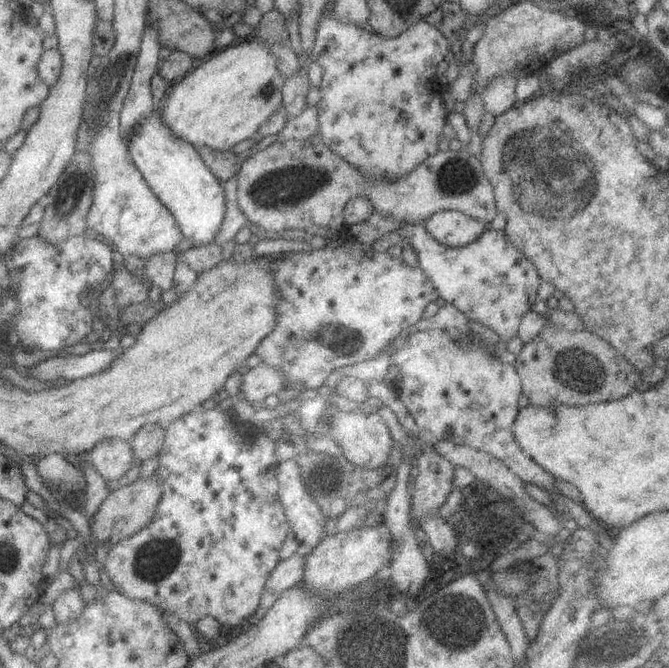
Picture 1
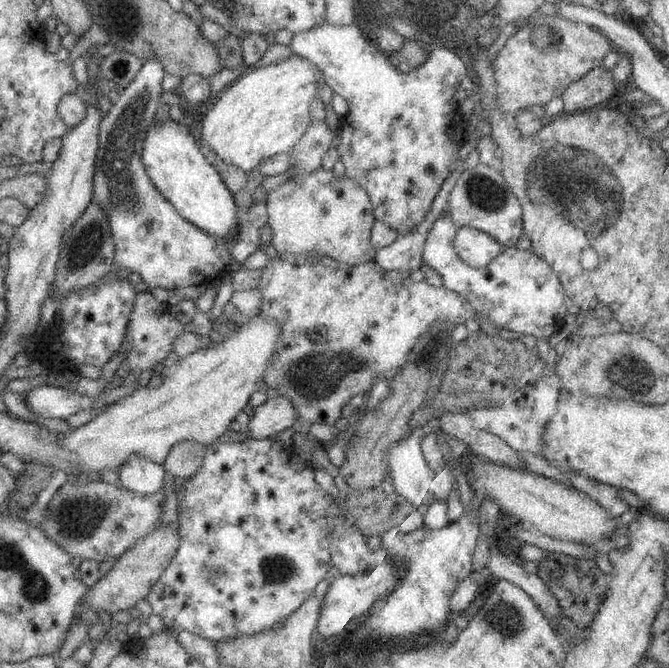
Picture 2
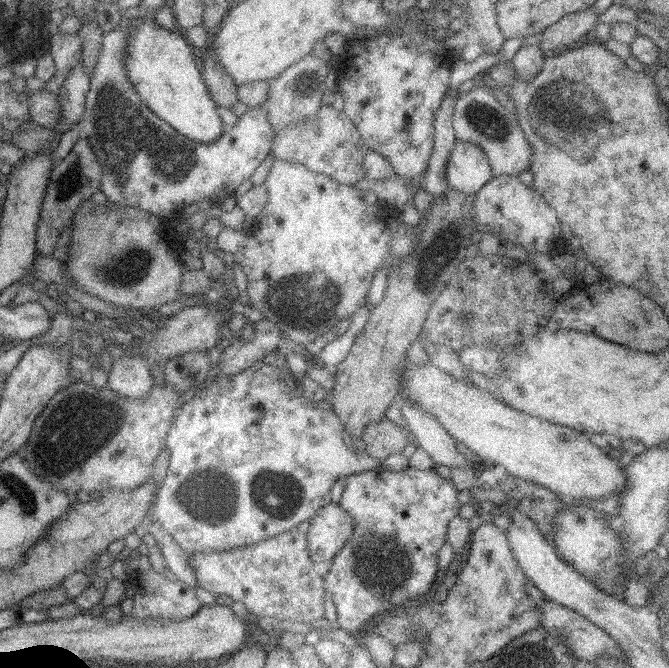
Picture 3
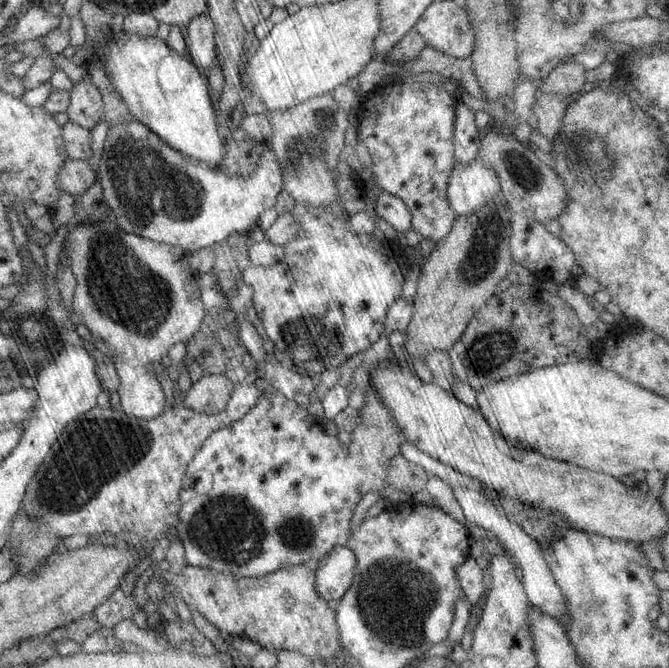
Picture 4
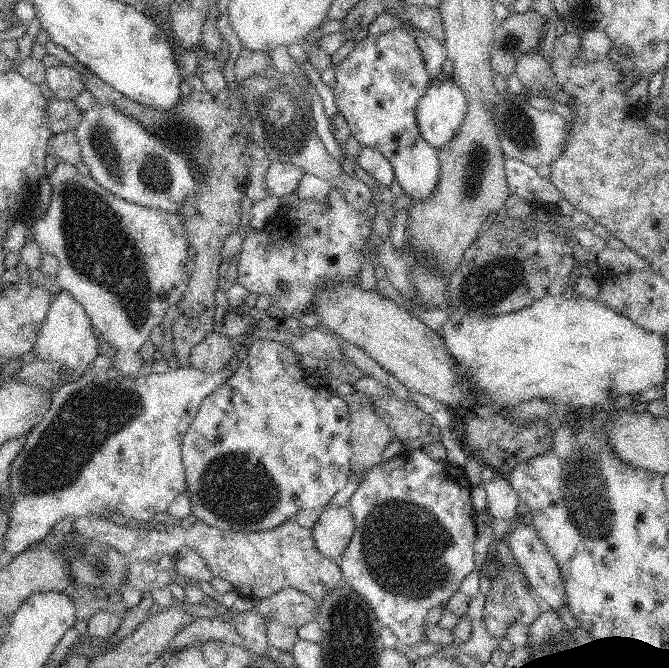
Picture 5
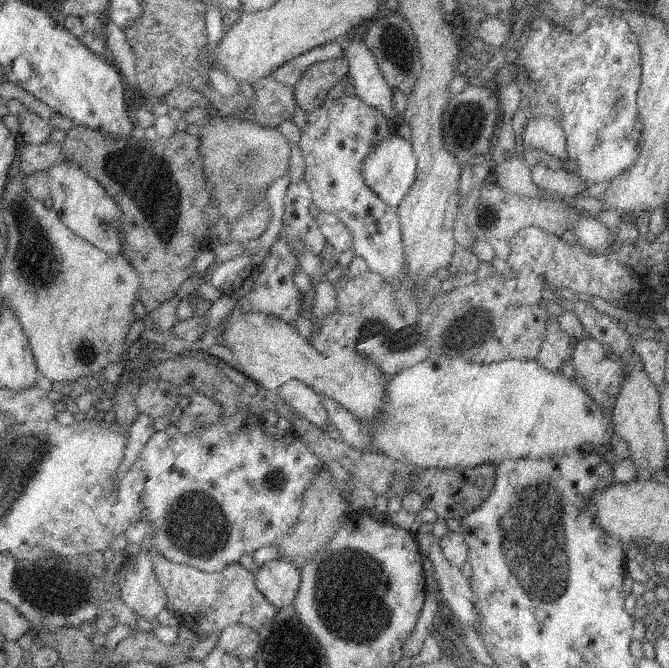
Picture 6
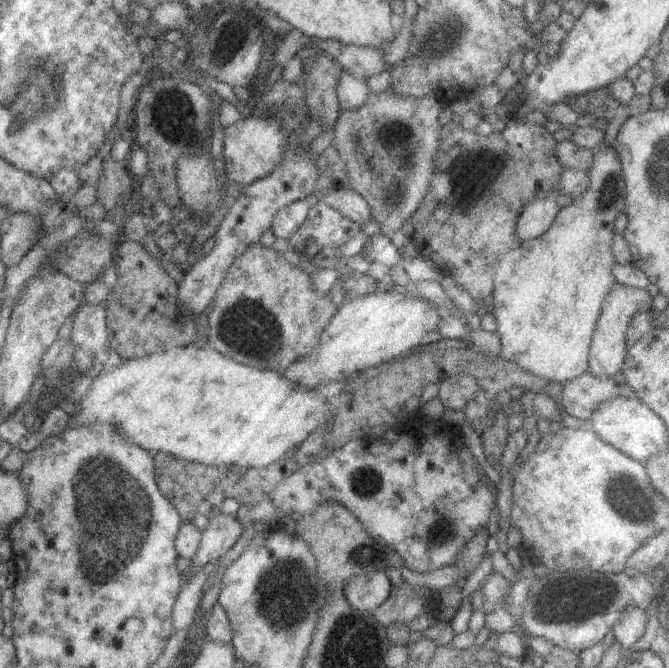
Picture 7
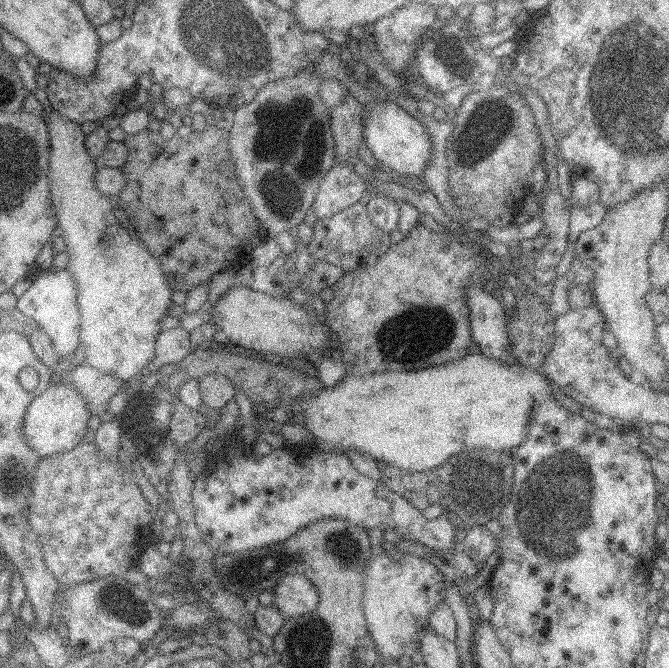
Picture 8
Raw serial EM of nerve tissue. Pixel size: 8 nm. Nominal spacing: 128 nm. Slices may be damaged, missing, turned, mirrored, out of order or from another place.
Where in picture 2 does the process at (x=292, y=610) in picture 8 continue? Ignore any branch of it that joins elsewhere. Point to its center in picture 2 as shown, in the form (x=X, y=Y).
(x=349, y=599)

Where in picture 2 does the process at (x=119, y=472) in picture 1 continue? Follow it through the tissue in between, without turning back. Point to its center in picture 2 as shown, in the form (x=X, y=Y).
(x=138, y=474)

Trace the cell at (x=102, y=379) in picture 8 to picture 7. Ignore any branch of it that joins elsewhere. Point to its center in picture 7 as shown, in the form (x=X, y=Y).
(x=581, y=396)

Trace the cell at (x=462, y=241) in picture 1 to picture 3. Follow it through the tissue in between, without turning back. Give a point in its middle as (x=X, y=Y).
(x=468, y=170)

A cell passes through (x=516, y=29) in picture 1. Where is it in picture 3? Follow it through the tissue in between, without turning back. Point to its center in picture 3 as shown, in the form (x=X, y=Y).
(x=521, y=10)

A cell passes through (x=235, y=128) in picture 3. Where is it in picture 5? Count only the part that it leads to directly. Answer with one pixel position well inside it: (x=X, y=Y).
(x=121, y=156)

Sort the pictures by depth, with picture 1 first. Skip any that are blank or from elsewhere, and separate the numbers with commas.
1, 2, 3, 4, 5, 6, 7, 8

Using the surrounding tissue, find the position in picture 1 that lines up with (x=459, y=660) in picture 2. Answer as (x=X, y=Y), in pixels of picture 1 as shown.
(x=409, y=655)

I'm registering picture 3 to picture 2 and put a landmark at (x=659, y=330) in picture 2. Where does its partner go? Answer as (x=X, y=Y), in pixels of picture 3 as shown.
(x=645, y=275)

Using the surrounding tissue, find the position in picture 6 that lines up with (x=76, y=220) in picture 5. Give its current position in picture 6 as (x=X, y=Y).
(x=23, y=257)

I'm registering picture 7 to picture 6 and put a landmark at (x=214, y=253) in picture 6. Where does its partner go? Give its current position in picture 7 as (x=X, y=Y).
(x=415, y=244)

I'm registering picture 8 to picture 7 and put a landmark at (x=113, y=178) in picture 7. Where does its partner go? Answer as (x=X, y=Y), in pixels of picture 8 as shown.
(x=555, y=178)

